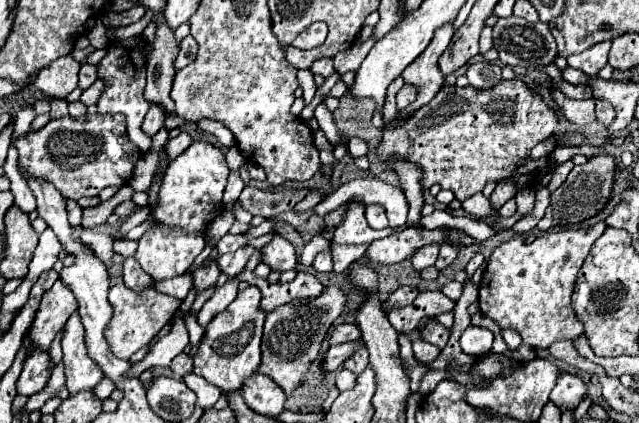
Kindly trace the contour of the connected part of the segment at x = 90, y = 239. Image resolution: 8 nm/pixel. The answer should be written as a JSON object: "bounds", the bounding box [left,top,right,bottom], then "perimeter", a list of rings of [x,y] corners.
{"bounds":[80,228,115,268],"perimeter":[[[84,228],[80,239],[84,244],[91,246],[96,256],[101,259],[107,268],[113,264],[112,258],[115,252],[113,251],[114,239],[111,236],[94,229]]]}

